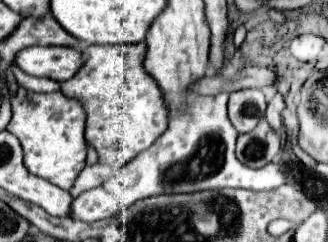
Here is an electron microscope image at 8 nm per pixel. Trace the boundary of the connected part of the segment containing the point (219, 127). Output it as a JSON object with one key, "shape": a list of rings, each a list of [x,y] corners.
{"shape":[[[228,93],[218,95],[200,95],[192,101],[188,117],[172,117],[168,129],[152,143],[150,149],[140,153],[136,159],[126,163],[116,171],[104,185],[94,187],[74,199],[72,217],[80,221],[100,221],[128,209],[128,205],[152,197],[152,195],[172,195],[172,193],[196,193],[204,189],[224,189],[224,187],[242,187],[250,191],[268,191],[286,183],[286,175],[278,163],[268,163],[260,169],[242,165],[234,155],[236,129],[226,115]]]}

